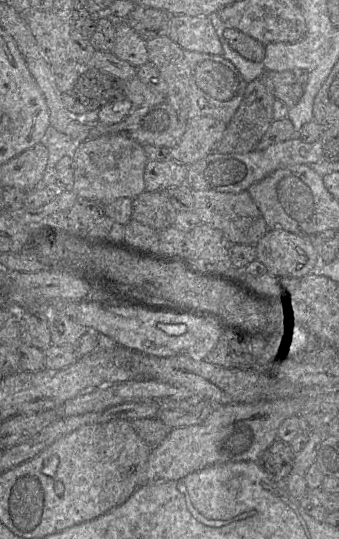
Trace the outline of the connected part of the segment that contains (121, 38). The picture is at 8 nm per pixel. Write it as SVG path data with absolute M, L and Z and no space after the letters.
M126 20L115 24L115 44L111 52L135 68L148 63L146 40L140 37Z

